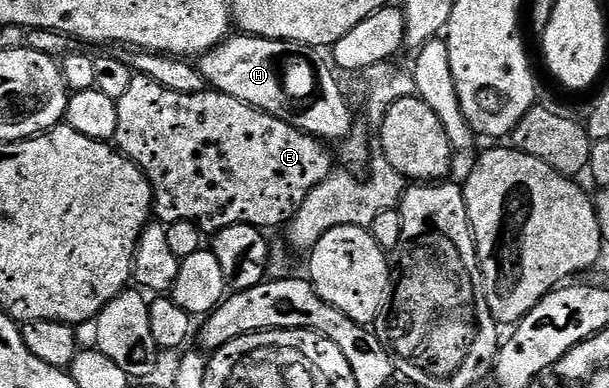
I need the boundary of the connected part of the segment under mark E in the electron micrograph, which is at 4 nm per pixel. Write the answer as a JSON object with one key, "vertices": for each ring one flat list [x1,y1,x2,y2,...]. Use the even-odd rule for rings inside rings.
{"vertices":[[138,75,133,79,133,83,129,83,129,91,125,91,125,95,121,95,121,99,117,102,117,135,114,144,124,157,131,160,147,176,147,182,151,184,154,216,166,226,178,221,188,221,196,225,200,231,208,231,207,229,218,231,234,225,252,225,255,229,271,231,274,225,286,226,309,195,309,191,313,191,313,187,317,187,333,172,331,153,327,150,330,148,318,137,302,133,300,129,294,129,289,123,268,113,262,113,260,109,254,109,253,106,241,103,224,93,204,91,185,95,177,91,169,91,161,87,161,83]]}

